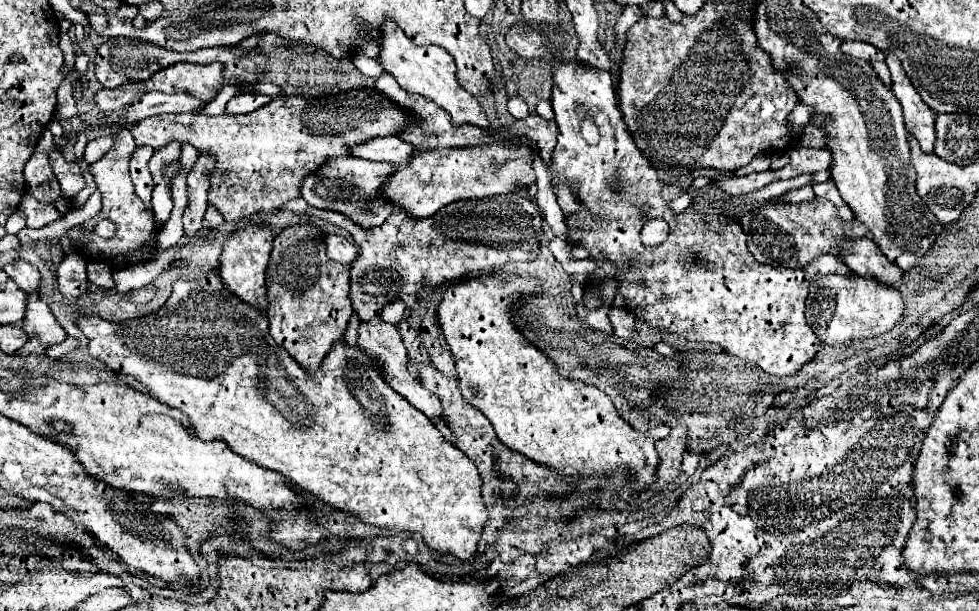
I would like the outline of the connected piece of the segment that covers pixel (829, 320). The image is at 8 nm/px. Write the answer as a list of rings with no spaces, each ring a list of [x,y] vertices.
[[[852,273],[852,277],[844,275],[826,275],[818,279],[808,293],[806,299],[806,321],[826,345],[844,345],[854,339],[876,337],[898,321],[904,303],[898,289],[886,287],[872,277],[860,277]]]

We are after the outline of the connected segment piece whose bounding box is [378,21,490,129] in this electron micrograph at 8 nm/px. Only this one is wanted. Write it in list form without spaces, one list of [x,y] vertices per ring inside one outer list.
[[[388,21],[384,25],[384,43],[380,49],[380,65],[384,65],[386,71],[390,71],[394,75],[394,79],[398,81],[400,87],[404,87],[404,91],[420,95],[428,101],[434,101],[438,107],[442,107],[452,123],[456,127],[460,125],[476,125],[482,129],[490,129],[490,121],[486,117],[486,113],[482,111],[480,103],[476,101],[474,95],[466,93],[466,89],[456,81],[456,65],[452,55],[446,53],[446,49],[430,45],[430,47],[420,47],[414,45],[398,25],[394,25],[394,21]]]

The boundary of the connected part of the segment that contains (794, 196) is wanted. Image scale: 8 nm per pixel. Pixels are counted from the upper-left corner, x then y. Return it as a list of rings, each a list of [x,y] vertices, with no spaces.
[[[804,185],[804,187],[800,187],[800,189],[794,189],[794,191],[788,191],[788,193],[784,193],[784,195],[780,195],[780,197],[776,197],[776,199],[772,199],[772,201],[768,201],[768,203],[806,203],[806,201],[812,201],[816,195],[814,195],[814,189],[812,189],[812,185]]]

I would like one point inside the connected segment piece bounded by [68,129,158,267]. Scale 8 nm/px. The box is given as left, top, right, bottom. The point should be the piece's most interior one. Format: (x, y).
(135, 237)

